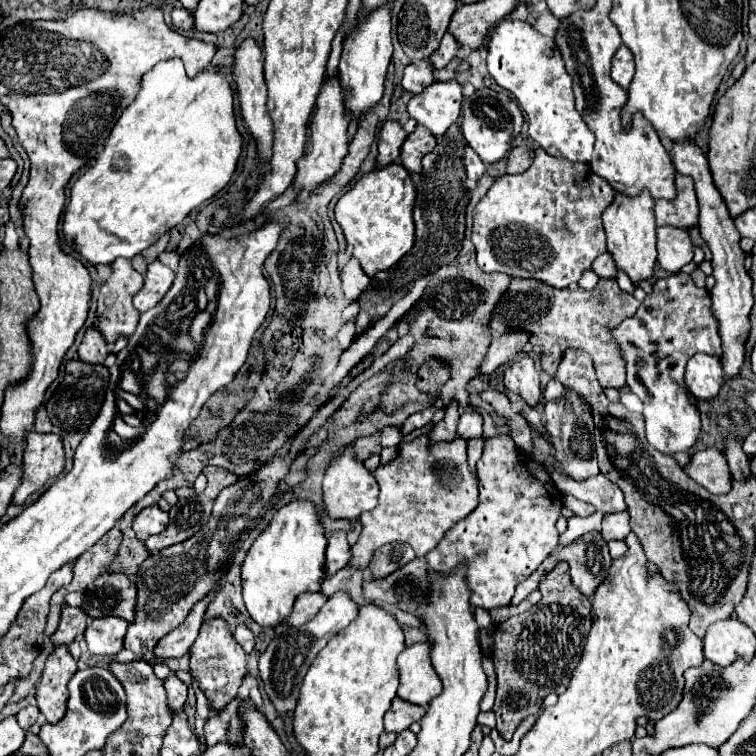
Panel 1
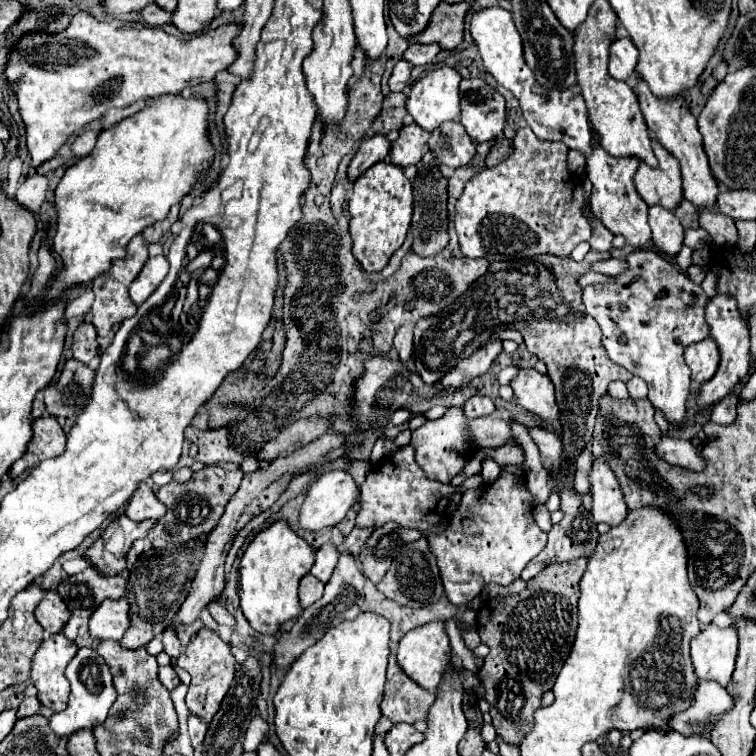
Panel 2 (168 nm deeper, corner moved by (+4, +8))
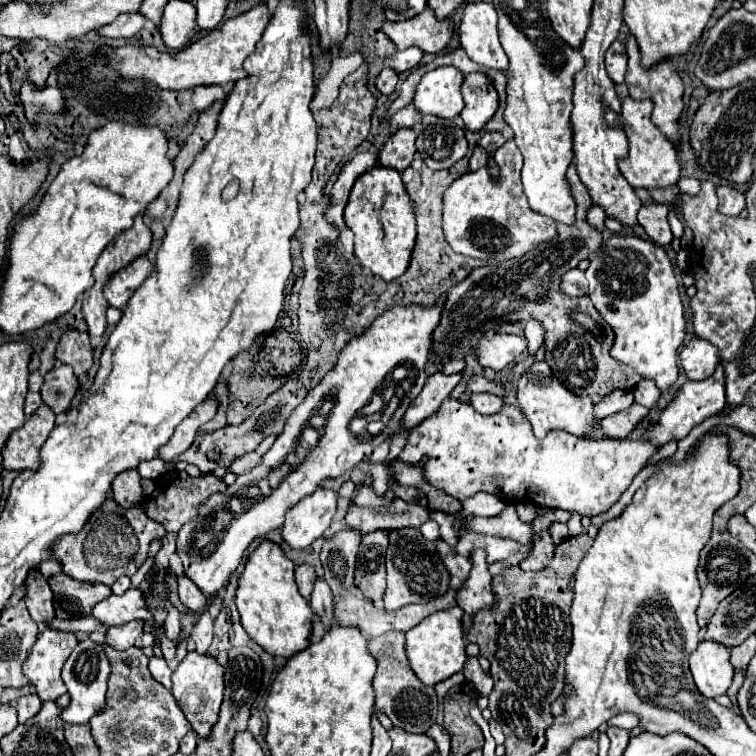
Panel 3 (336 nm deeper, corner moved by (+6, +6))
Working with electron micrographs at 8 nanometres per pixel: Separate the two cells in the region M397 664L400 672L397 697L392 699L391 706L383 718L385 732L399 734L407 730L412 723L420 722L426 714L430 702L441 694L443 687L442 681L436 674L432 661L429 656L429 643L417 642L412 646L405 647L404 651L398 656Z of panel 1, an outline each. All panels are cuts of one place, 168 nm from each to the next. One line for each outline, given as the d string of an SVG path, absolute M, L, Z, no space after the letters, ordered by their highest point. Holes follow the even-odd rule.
M427 641L405 647L397 664L400 672L397 697L426 708L441 694L443 684L432 667Z
M395 697L383 718L385 732L397 735L407 730L410 724L420 722L426 712L427 709L423 706L410 704L408 701Z

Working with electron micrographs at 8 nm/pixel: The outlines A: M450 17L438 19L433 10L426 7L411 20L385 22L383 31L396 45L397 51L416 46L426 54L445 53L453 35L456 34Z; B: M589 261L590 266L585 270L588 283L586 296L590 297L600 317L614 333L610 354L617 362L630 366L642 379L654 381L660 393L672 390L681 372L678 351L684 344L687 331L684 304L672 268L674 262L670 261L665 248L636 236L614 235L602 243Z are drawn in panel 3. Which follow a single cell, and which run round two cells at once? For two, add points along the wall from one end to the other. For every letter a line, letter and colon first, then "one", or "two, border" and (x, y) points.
A: one
B: one

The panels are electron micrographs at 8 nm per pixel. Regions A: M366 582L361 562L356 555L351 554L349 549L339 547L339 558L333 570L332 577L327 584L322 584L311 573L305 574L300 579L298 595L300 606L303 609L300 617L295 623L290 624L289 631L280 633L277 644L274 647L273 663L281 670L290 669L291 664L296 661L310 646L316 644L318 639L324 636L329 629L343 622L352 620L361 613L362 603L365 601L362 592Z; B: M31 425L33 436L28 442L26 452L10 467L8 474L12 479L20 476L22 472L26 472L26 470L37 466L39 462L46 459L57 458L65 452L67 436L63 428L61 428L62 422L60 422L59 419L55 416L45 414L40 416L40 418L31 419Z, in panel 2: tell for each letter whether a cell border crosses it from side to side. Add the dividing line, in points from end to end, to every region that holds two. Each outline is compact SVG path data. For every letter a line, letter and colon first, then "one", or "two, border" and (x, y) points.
A: two, border (325, 584), (322, 594), (303, 609)
B: one

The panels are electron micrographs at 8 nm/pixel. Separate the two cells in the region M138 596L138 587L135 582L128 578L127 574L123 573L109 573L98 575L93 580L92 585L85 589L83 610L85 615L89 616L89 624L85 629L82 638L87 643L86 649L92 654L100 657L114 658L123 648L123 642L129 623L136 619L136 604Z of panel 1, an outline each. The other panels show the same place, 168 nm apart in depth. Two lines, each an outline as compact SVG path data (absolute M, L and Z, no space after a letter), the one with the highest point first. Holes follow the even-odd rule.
M127 574L98 575L85 589L83 610L89 619L116 616L132 623L136 619L138 587Z
M103 616L89 621L82 638L87 643L86 649L92 654L100 657L114 658L123 648L123 642L129 622L116 616Z

